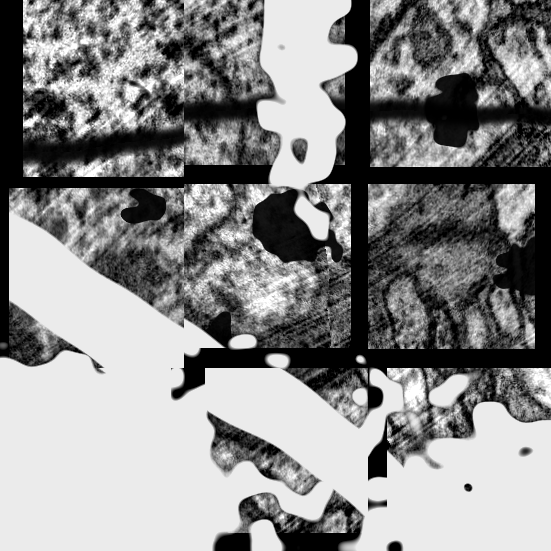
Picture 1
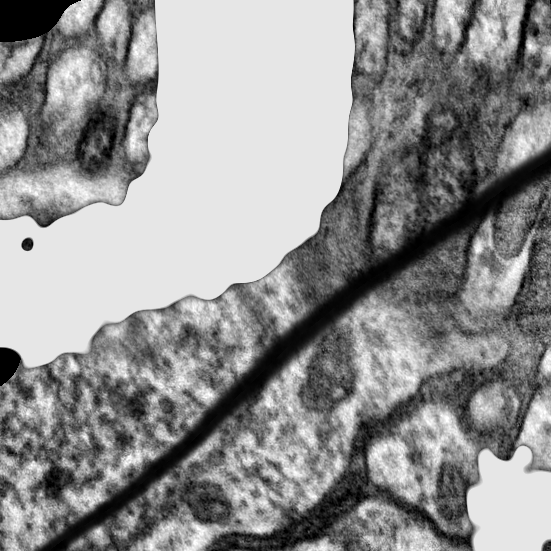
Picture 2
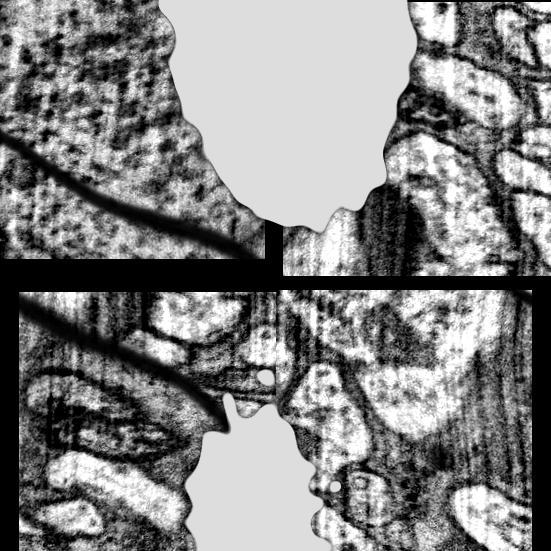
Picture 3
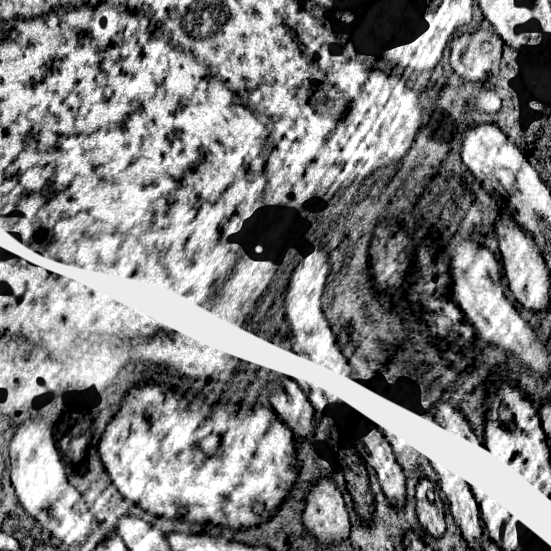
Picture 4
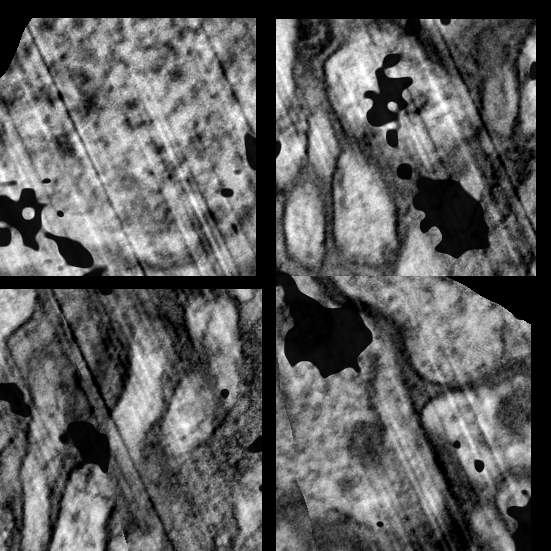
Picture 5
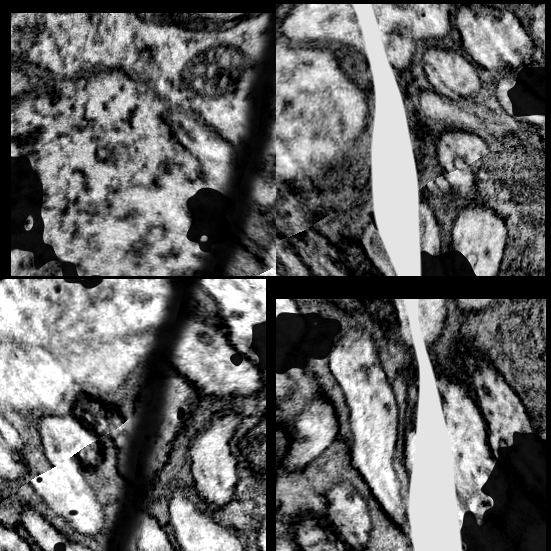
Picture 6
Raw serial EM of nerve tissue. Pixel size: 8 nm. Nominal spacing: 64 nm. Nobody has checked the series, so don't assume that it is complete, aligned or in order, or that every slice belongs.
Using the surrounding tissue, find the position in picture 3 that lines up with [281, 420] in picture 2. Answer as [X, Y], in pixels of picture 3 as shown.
[108, 244]

